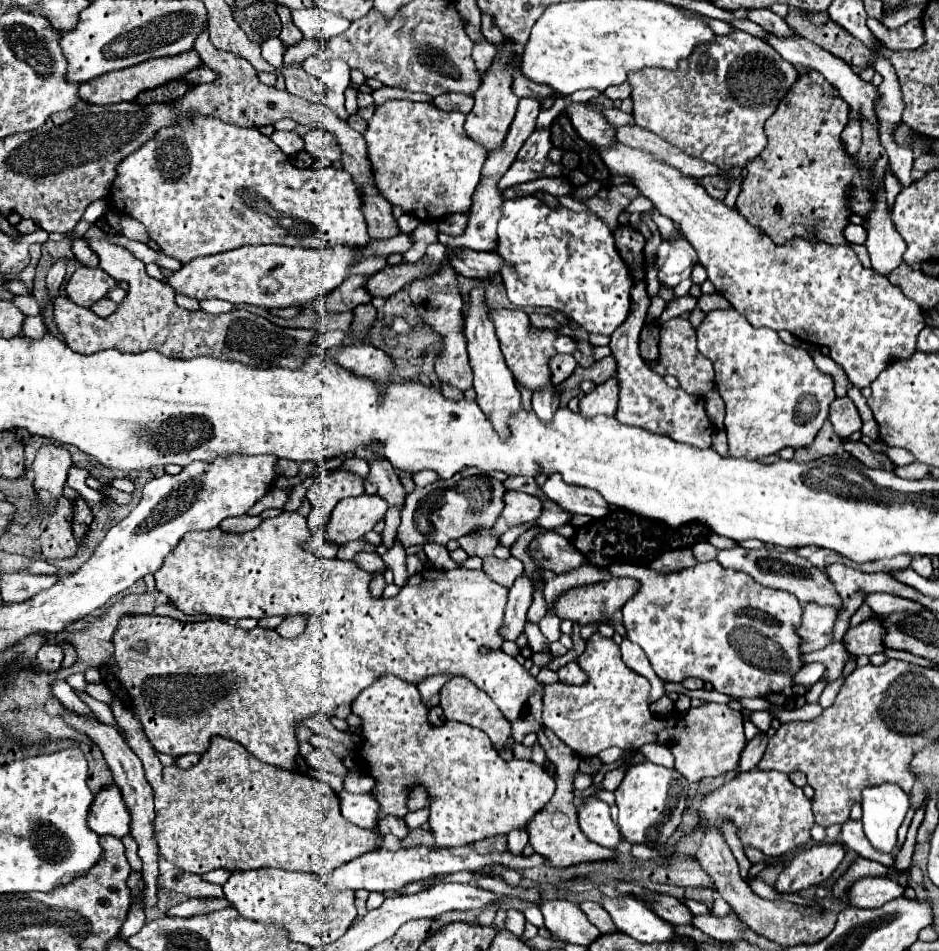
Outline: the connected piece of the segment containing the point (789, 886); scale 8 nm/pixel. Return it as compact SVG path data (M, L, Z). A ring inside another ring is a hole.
M819 843L795 855L779 875L775 889L781 893L797 893L809 885L819 885L839 867L845 857L845 845Z

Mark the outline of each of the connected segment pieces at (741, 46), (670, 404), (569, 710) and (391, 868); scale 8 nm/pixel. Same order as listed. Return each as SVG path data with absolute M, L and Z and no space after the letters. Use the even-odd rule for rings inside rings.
M735 31L697 47L693 55L683 59L673 71L647 67L631 73L627 81L631 85L631 99L635 105L633 119L637 125L649 129L687 155L699 157L705 163L717 163L719 169L729 171L733 163L749 163L765 149L767 137L763 135L763 125L777 111L777 105L787 95L789 87L797 81L797 69L759 37Z
M617 227L613 231L615 245L621 255L621 259L629 265L633 275L633 289L631 289L631 313L621 323L621 327L611 335L611 355L617 361L617 381L619 381L619 409L615 413L617 421L625 425L637 425L643 429L649 429L653 433L665 433L673 441L687 443L699 449L711 447L711 435L715 433L715 427L711 425L707 413L705 413L705 399L699 395L689 395L683 389L671 389L661 375L651 371L647 363L641 359L637 347L639 347L639 333L647 317L649 309L649 295L647 295L647 283L645 283L645 239L641 233L633 231L631 227Z
M601 635L589 637L587 649L577 663L587 675L583 685L561 681L543 685L543 725L579 757L599 755L607 747L637 751L645 743L661 743L671 749L675 755L675 769L691 783L737 771L741 749L745 747L741 711L735 711L729 705L705 703L701 707L689 707L683 717L653 717L649 711L651 683L623 663L619 645L613 643L613 639L605 639Z
M413 847L413 849L399 849L399 851L389 851L383 849L381 851L369 851L369 855L361 855L341 867L337 867L331 875L325 877L325 883L331 889L367 889L367 891L397 891L403 885L411 883L411 881L421 881L427 879L431 875L439 875L439 873L455 873L455 871L481 871L481 867L491 867L493 863L501 863L505 867L511 867L515 871L523 871L529 867L541 867L543 863L547 863L547 859L539 853L533 853L529 857L525 855L479 855L477 851L473 851L473 847Z

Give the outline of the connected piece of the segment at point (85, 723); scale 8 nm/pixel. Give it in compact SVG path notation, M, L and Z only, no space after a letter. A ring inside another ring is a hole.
M63 709L61 713L61 719L73 727L75 731L79 733L85 733L87 737L91 737L95 741L95 745L103 751L105 759L107 759L107 765L111 767L113 771L113 779L115 779L115 785L121 789L121 795L123 795L123 803L127 805L129 813L131 813L131 835L135 837L137 845L139 845L139 857L143 861L143 881L145 881L145 907L153 907L157 903L157 879L159 879L159 865L157 865L157 853L159 853L159 847L157 847L157 841L155 841L155 833L153 833L153 791L143 775L143 765L139 761L139 757L129 751L129 745L125 743L125 739L119 735L119 731L115 727L109 727L105 723L99 723L99 721L93 721L85 715L79 715L77 711L71 711L71 709Z

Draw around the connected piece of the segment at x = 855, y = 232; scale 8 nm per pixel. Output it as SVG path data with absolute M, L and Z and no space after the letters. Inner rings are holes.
M853 223L845 229L845 235L849 237L849 241L851 241L851 243L859 243L859 245L867 239L867 233L865 233L863 225L853 225Z

